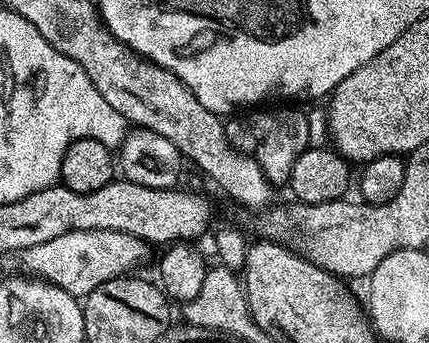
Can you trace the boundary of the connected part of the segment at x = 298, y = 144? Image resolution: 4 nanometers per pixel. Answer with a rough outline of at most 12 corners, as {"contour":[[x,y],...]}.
{"contour":[[299,106],[224,123],[232,148],[287,184],[312,127]]}

